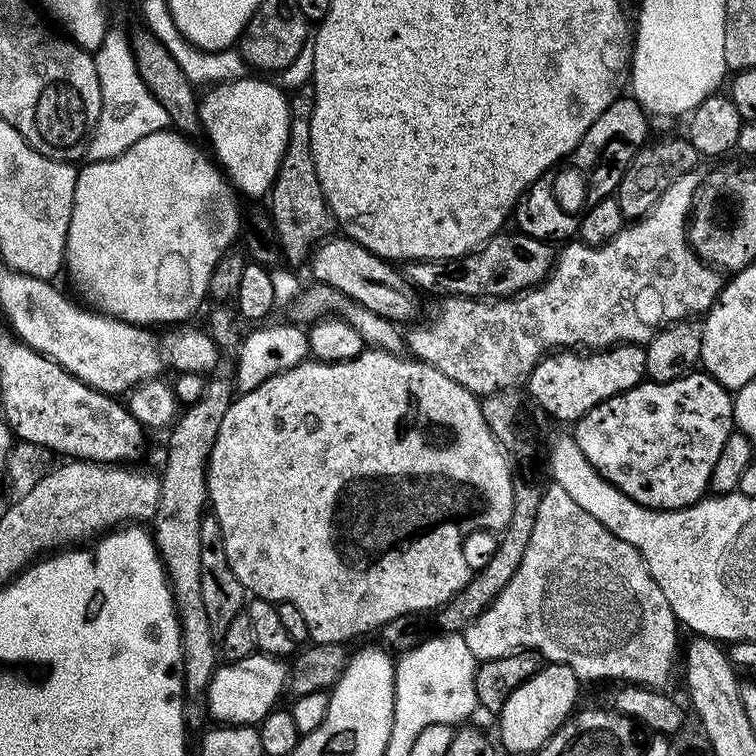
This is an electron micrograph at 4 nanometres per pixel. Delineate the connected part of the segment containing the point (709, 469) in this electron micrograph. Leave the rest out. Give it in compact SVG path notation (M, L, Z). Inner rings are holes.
M693 370L670 382L641 382L622 396L594 406L594 410L575 421L574 435L590 466L634 502L661 510L690 508L705 499L718 454L722 454L722 446L726 446L726 438L734 430L733 399L733 393L723 388L714 377L703 370Z

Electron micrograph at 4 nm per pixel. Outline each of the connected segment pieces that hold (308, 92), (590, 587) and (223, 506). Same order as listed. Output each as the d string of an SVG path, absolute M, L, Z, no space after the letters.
M311 83L304 84L301 88L295 89L291 93L288 101L288 109L292 115L290 122L290 134L286 142L286 150L282 154L282 162L278 166L276 181L272 184L272 191L266 200L266 208L272 215L273 226L276 228L276 240L280 244L280 251L283 259L289 265L297 266L309 259L312 249L322 240L329 239L337 231L336 219L332 216L330 206L324 197L322 186L318 182L318 174L314 166L314 154L310 150L310 122L308 119L314 114L314 90Z
M549 483L547 487L543 489L538 506L538 516L534 518L534 534L530 534L530 546L526 546L522 566L518 566L518 574L514 574L514 578L510 578L506 590L502 590L502 594L498 594L496 601L469 628L464 629L462 635L466 646L470 646L477 661L493 660L502 658L511 652L531 650L539 652L545 661L564 664L566 667L572 668L574 674L584 682L604 680L609 676L612 680L624 680L620 682L627 682L632 686L643 686L649 690L664 690L668 679L672 676L672 663L675 660L677 663L678 660L678 652L676 656L678 621L674 610L670 610L670 602L666 602L666 594L662 594L662 590L658 590L658 582L654 582L643 558L638 554L638 550L634 550L634 546L630 546L630 542L622 542L622 538L610 534L610 530L606 530L606 526L602 526L602 522L590 518L590 514L586 514L586 510L582 510L582 506L578 506L578 502L574 502L574 498L570 498L570 494L566 494L566 490L562 490L562 486Z
M369 347L358 354L358 358L346 362L327 364L309 358L282 374L274 374L274 378L266 378L266 382L254 386L254 390L239 393L233 399L210 450L208 504L218 518L218 526L222 526L230 570L238 574L238 582L242 582L245 593L271 600L275 605L295 606L306 621L308 640L312 644L344 644L355 636L364 636L375 628L377 631L385 624L408 618L404 616L411 612L431 613L443 608L474 575L464 557L464 539L475 532L499 534L510 522L510 510L514 506L513 469L508 468L509 457L494 438L490 426L486 426L481 401L470 390L458 386L454 378L446 378L442 370L434 370L434 366L415 358L403 360L402 357Z

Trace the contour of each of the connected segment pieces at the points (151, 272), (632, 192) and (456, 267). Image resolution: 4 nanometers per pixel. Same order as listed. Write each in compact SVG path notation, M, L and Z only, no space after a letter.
M165 130L163 132L155 132L154 134L146 134L146 138L138 138L138 142L134 142L134 146L130 146L130 150L126 150L121 156L115 156L112 160L94 160L85 163L83 167L79 169L76 173L76 185L74 186L74 206L72 207L72 217L70 218L70 230L68 231L68 241L64 247L64 259L66 261L66 272L76 279L76 284L80 287L80 292L88 300L93 300L97 304L95 307L99 309L101 313L105 316L113 316L116 320L124 320L127 324L139 324L141 326L153 326L152 324L176 324L179 325L181 322L179 320L184 320L187 316L192 316L200 308L200 303L203 302L204 296L209 295L210 289L208 283L210 282L210 274L214 270L214 266L218 266L218 262L223 258L224 253L229 251L233 247L232 244L236 240L236 235L238 237L242 232L242 216L239 216L226 201L220 200L224 196L224 192L220 189L220 172L195 148L193 141L187 136L180 135L179 132L175 130Z
M683 135L672 136L669 140L654 140L635 149L630 163L623 169L615 185L614 198L618 202L618 210L622 210L625 221L641 220L648 215L662 198L662 194L670 190L673 182L685 175L683 172L688 172L696 163L701 163L700 152L694 150L692 143Z
M497 234L479 250L457 260L421 260L403 265L402 275L421 293L429 292L435 298L470 296L473 298L503 298L514 296L540 283L551 272L554 252L545 241L532 236Z

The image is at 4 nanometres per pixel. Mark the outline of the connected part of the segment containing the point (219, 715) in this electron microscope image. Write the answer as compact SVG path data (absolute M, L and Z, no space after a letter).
M253 654L241 660L221 663L208 683L208 715L220 724L259 725L281 703L280 695L284 688L286 692L289 680L290 672L285 661L274 656Z

